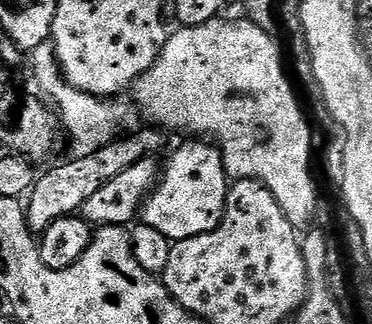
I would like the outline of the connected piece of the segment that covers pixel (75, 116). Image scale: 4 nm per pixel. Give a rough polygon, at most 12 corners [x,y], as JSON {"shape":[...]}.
{"shape":[[51,43],[31,49],[43,95],[71,155],[86,158],[114,138],[128,108],[120,98],[68,84]]}

